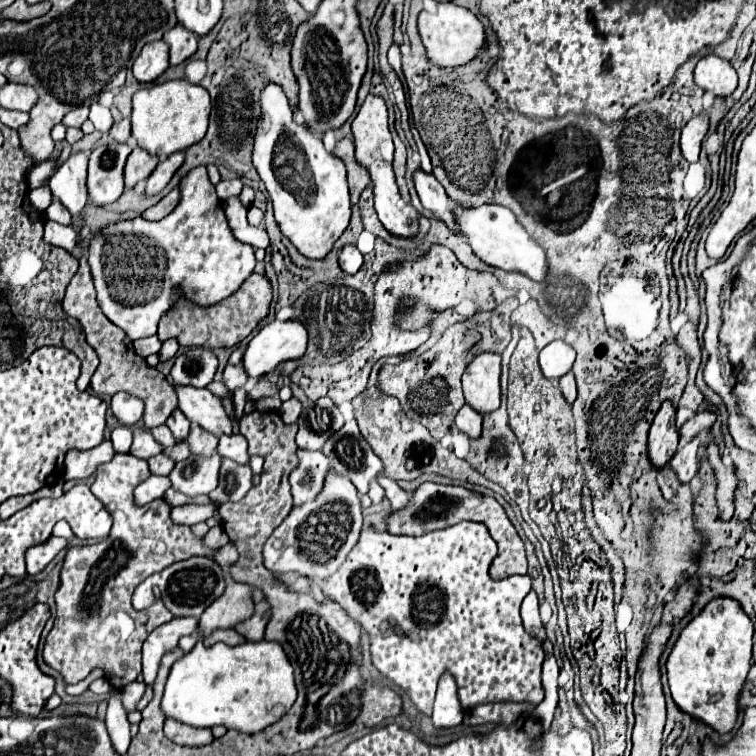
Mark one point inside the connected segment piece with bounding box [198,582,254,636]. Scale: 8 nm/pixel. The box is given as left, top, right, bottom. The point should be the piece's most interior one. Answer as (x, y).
(236, 604)

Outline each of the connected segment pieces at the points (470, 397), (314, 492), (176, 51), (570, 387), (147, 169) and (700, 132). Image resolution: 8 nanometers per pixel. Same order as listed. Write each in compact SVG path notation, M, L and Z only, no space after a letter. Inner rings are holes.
M480 352L462 376L466 402L480 414L500 406L500 354Z
M298 450L298 466L290 474L290 486L294 496L294 506L306 504L318 496L330 470L330 460L322 452Z
M176 24L172 30L164 34L164 40L170 44L170 66L178 66L188 60L198 48L198 36Z
M568 372L566 376L560 378L560 390L562 390L568 404L572 404L576 400L576 380L574 380L572 372Z
M134 148L132 154L128 156L128 162L126 162L126 168L124 168L126 188L134 188L136 182L146 180L154 172L154 168L158 166L158 162L160 162L158 156L150 156L142 148Z
M706 112L696 114L684 126L682 138L680 138L680 148L682 148L682 154L688 162L698 162L702 138L706 136L706 132L708 132L708 114Z

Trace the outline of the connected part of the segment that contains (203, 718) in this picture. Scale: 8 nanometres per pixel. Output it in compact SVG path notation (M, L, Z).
M260 640L260 642L242 642L238 646L226 646L218 642L210 648L198 642L188 654L184 654L170 668L170 676L162 698L162 710L168 718L180 720L182 724L188 726L212 728L216 724L222 724L226 728L252 734L278 722L292 708L294 700L296 700L296 686L292 664L288 662L288 656L284 654L278 642Z

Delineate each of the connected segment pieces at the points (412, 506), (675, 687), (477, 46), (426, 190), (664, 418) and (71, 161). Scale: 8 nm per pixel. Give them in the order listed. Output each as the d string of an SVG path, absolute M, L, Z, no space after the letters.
M432 482L420 484L420 488L412 496L412 502L404 510L390 514L388 532L404 534L404 536L422 536L422 534L428 534L434 530L454 526L462 520L486 524L488 532L492 534L494 542L498 544L498 556L494 558L494 562L490 566L490 576L494 580L502 580L502 578L514 576L514 574L526 574L524 542L520 540L512 522L508 520L504 508L494 498L482 496L478 492L472 492L472 490L466 490L460 486L442 486L442 484L432 484Z
M712 600L702 614L682 630L666 662L674 704L718 734L730 732L736 724L738 698L752 658L752 622L738 606L736 600Z
M440 2L434 12L422 10L418 16L418 30L422 44L426 48L426 58L430 64L440 68L458 68L474 60L486 46L486 32L482 22L466 8L452 2Z
M422 170L414 172L414 184L416 184L416 190L418 190L424 210L428 210L436 218L440 218L454 234L460 234L458 222L454 216L454 202L448 198L442 184L432 174L424 174Z
M670 400L658 410L648 438L648 454L656 468L662 468L670 462L678 448L678 428L676 428L676 408Z
M82 152L74 154L58 168L58 172L48 182L52 194L72 214L72 226L74 226L76 234L80 234L80 230L84 228L84 206L88 200L86 168L88 168L86 154L82 154Z

